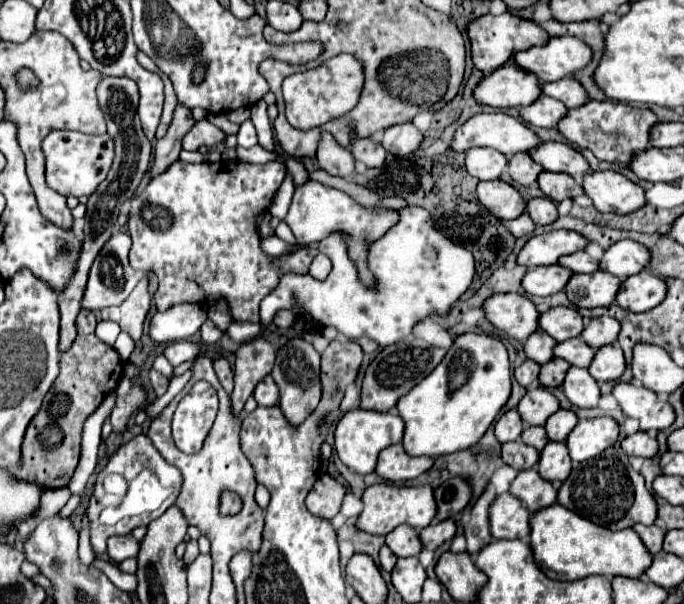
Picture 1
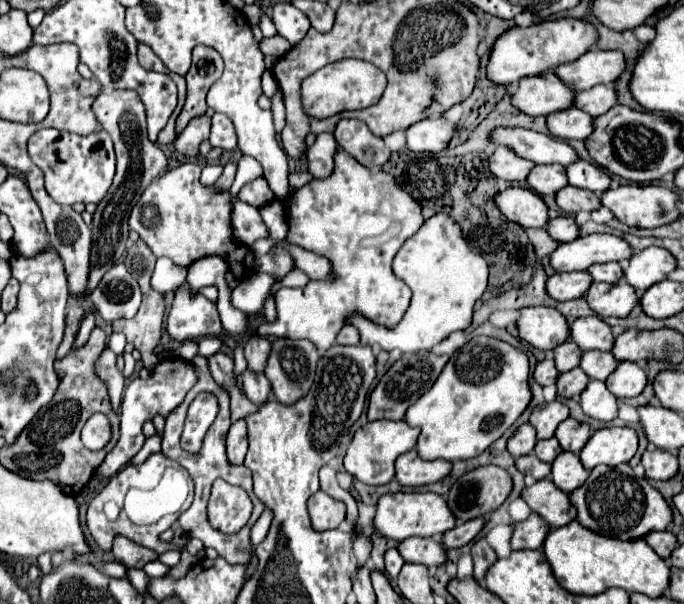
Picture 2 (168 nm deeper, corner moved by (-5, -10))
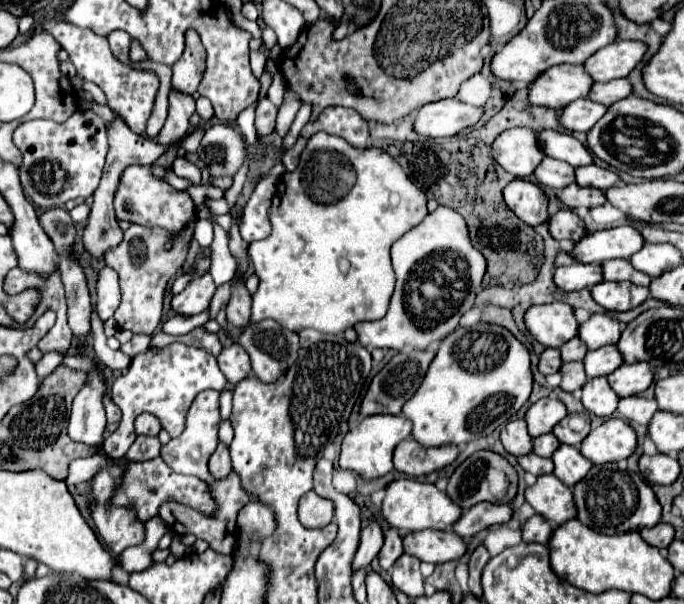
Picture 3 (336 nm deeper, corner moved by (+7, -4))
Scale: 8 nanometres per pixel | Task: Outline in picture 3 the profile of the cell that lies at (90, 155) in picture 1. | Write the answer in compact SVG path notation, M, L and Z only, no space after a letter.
M80 110L64 124L52 120L22 122L14 132L14 144L24 156L20 166L22 188L42 210L64 206L72 198L88 198L98 188L108 140L104 120L92 110Z

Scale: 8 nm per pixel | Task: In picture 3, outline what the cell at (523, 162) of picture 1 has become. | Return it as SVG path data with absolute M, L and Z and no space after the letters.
M544 156L544 160L534 170L534 176L536 176L538 184L542 184L542 186L562 190L564 186L574 182L574 168L568 166L566 162Z

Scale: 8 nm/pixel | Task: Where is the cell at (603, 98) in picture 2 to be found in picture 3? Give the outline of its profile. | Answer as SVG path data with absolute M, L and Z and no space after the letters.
M620 78L620 80L610 80L604 84L592 84L586 98L592 102L608 106L612 102L618 102L620 98L626 98L630 92L632 92L630 82L626 78Z

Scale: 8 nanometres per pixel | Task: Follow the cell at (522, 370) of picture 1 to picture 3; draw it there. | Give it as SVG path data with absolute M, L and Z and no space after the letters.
M546 348L546 350L540 354L538 370L540 370L544 376L558 372L560 366L562 366L562 362L560 362L560 352L558 352L556 348Z

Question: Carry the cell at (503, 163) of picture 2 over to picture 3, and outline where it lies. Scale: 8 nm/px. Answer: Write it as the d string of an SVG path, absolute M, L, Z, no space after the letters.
M512 128L502 132L490 146L490 156L506 172L516 178L526 178L544 158L536 146L536 132L528 128Z

